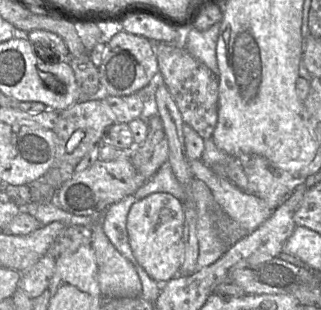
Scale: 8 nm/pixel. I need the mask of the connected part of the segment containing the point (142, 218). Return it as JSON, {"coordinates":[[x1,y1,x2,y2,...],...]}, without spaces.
{"coordinates":[[166,192,137,200,128,213,126,226,131,250,148,275,161,285,179,274,185,252,184,218,182,202]]}

